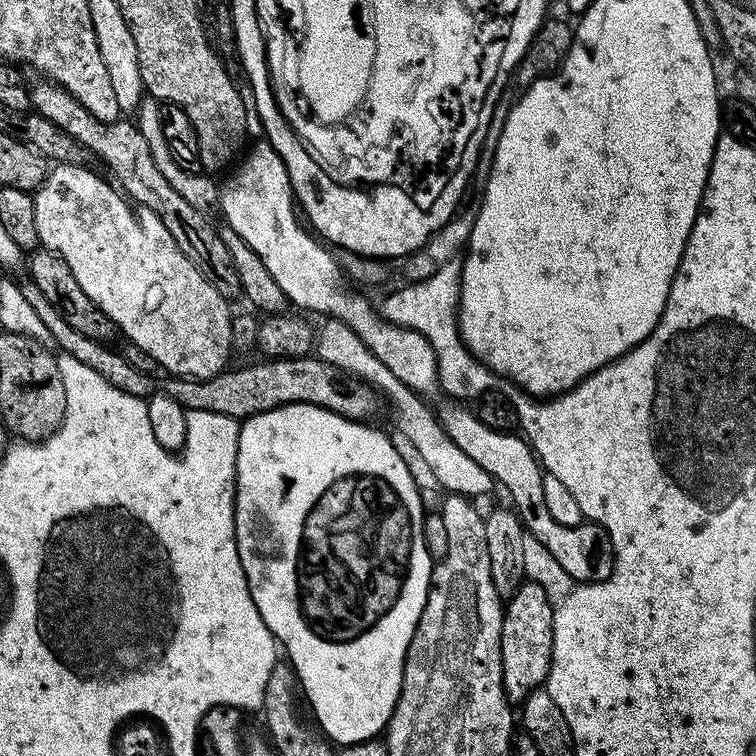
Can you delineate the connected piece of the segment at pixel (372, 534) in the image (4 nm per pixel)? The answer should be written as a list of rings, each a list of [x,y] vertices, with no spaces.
[[[281,404],[280,407],[270,409],[268,412],[258,413],[256,416],[250,416],[240,424],[240,441],[238,442],[238,458],[236,459],[236,509],[234,510],[234,526],[236,527],[236,545],[238,546],[238,558],[242,562],[242,570],[248,579],[250,586],[250,594],[254,598],[254,606],[258,606],[258,614],[262,614],[262,622],[266,622],[266,626],[272,631],[276,637],[277,645],[281,649],[288,651],[286,656],[287,663],[292,665],[292,669],[296,672],[299,691],[308,699],[308,704],[312,707],[312,712],[316,715],[316,720],[320,723],[319,731],[333,745],[343,746],[345,744],[357,744],[363,740],[370,740],[379,737],[381,733],[388,727],[388,719],[392,717],[394,706],[400,697],[400,687],[402,686],[402,678],[404,677],[404,659],[408,653],[410,646],[410,638],[414,638],[414,630],[418,626],[418,618],[422,618],[422,610],[426,606],[426,598],[428,597],[428,588],[432,584],[432,569],[434,562],[430,558],[430,554],[426,550],[426,542],[424,541],[424,517],[426,515],[426,507],[420,501],[420,492],[416,489],[416,480],[412,477],[412,472],[408,469],[406,461],[400,457],[398,449],[392,445],[392,440],[388,436],[383,436],[376,428],[371,428],[371,423],[361,422],[359,420],[348,420],[344,416],[339,416],[329,409],[320,408],[317,405],[310,404]]]

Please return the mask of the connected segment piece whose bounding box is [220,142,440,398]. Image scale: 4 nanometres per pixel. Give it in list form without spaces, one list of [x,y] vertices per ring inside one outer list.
[[[256,142],[252,145],[254,145],[252,149],[251,147],[247,149],[248,157],[246,152],[243,159],[235,165],[236,173],[228,180],[229,188],[220,192],[220,211],[224,221],[238,234],[238,238],[246,242],[246,246],[250,246],[250,250],[254,250],[254,254],[258,254],[258,258],[262,258],[262,266],[266,266],[270,278],[274,278],[274,282],[282,286],[282,294],[289,305],[297,304],[298,307],[309,308],[312,312],[325,312],[325,317],[340,320],[346,326],[350,326],[350,330],[354,330],[354,334],[362,338],[362,342],[372,351],[374,358],[378,358],[378,362],[382,362],[386,370],[394,374],[394,378],[401,380],[406,387],[421,397],[428,398],[432,391],[435,393],[440,379],[436,369],[434,346],[430,346],[430,342],[426,342],[422,334],[409,328],[400,328],[384,319],[377,309],[376,312],[372,309],[371,302],[362,293],[355,292],[360,290],[350,286],[344,270],[334,260],[331,251],[303,223],[300,225],[296,221],[298,208],[294,203],[292,183],[282,158],[278,158],[278,154],[274,154],[274,150],[266,142]]]

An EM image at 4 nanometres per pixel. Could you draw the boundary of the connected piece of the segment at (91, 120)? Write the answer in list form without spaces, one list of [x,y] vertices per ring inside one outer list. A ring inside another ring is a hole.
[[[51,82],[33,83],[32,108],[35,115],[44,116],[54,126],[58,126],[66,134],[70,134],[82,146],[86,146],[100,159],[101,165],[112,171],[111,179],[118,185],[119,191],[133,205],[150,210],[162,218],[162,226],[170,230],[174,242],[178,242],[178,250],[198,266],[198,270],[226,298],[239,297],[241,295],[238,282],[238,270],[234,270],[234,262],[230,258],[230,250],[226,250],[226,242],[216,233],[216,228],[208,217],[202,215],[158,170],[158,162],[154,162],[154,154],[150,154],[150,145],[146,138],[142,138],[139,128],[131,119],[99,120],[70,95],[62,86]],[[120,183],[120,184],[119,184]]]

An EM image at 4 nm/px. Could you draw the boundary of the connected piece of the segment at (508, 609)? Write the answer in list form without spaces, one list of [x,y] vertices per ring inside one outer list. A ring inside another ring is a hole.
[[[525,582],[503,605],[500,653],[502,654],[502,686],[509,701],[522,702],[535,688],[545,687],[552,665],[554,646],[554,604],[546,598],[542,586]]]

